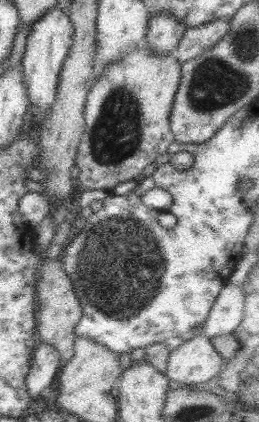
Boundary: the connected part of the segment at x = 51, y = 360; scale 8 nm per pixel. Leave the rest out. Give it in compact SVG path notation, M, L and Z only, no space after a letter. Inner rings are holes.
M38 342L25 380L32 401L41 397L44 389L53 385L59 365L61 365L61 357L57 350L48 343Z

